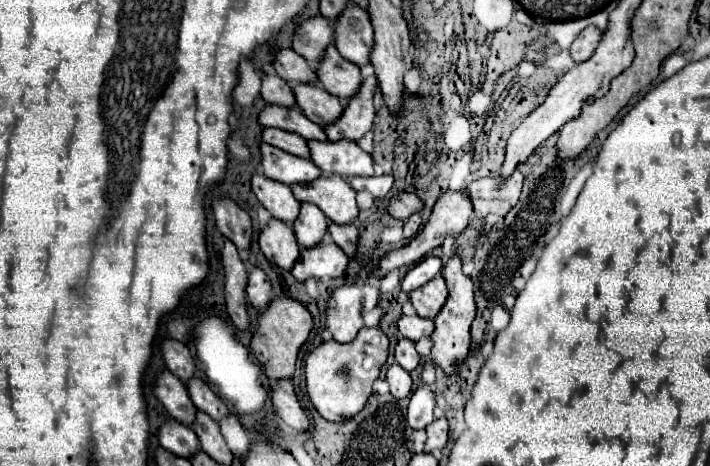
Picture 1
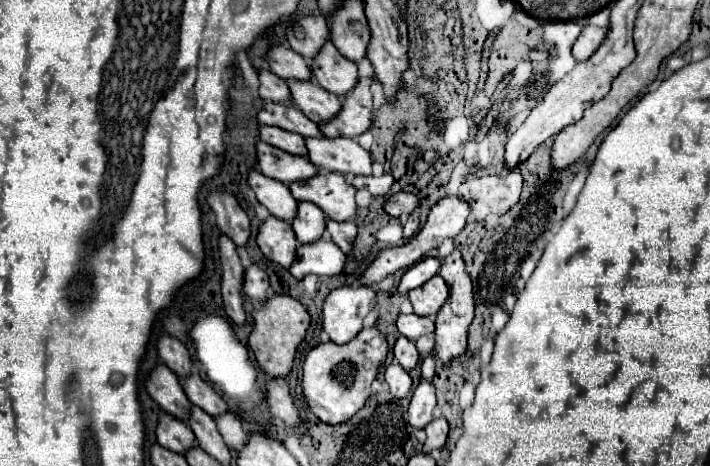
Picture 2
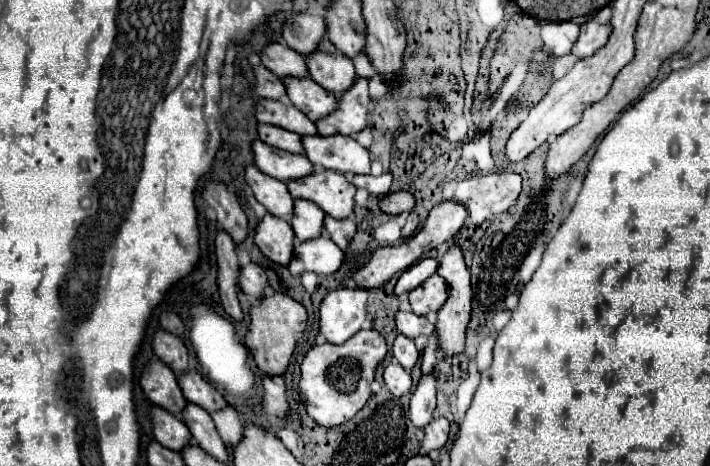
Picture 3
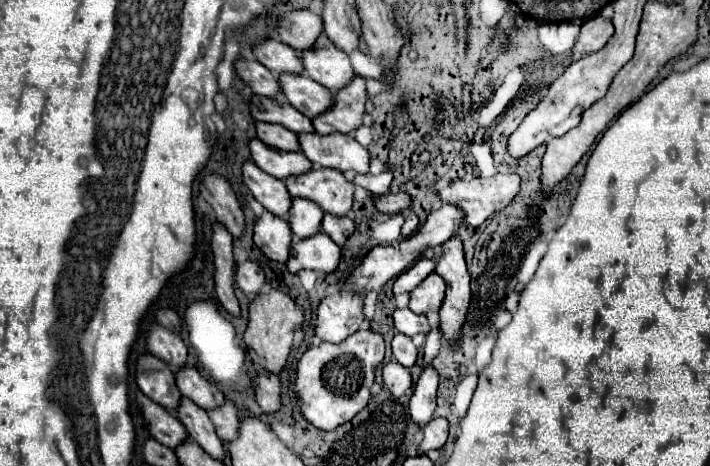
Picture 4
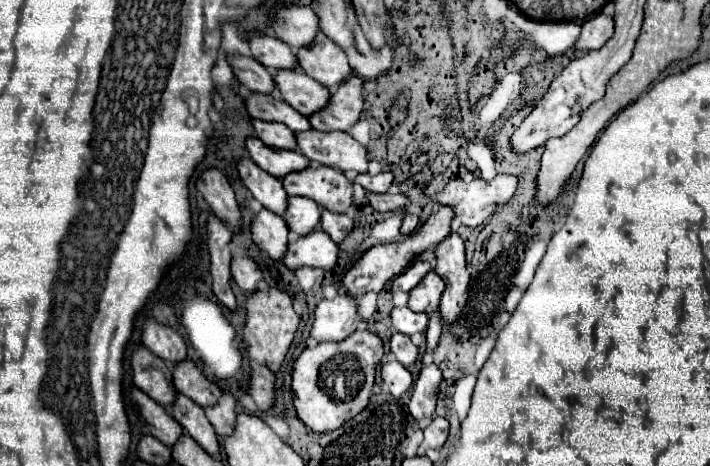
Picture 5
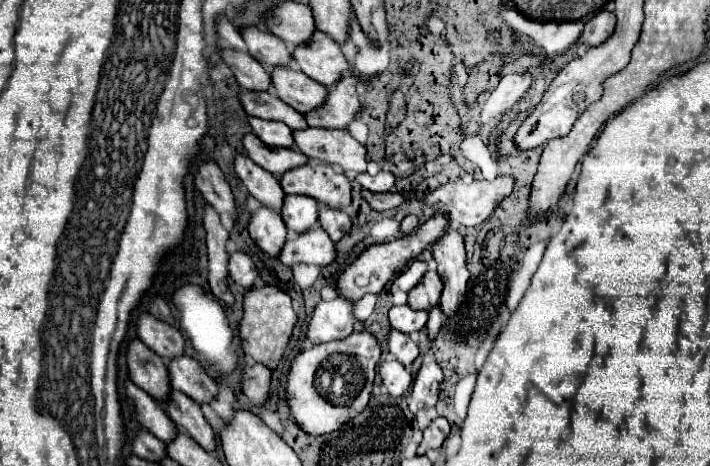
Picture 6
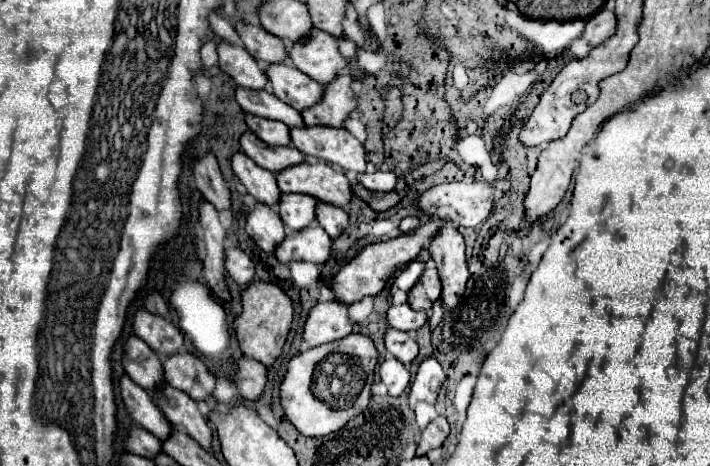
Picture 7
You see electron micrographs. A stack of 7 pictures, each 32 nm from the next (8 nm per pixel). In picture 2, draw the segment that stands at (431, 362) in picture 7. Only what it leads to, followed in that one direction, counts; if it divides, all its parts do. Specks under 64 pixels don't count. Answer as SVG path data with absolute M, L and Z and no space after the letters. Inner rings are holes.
M420 380L418 388L412 394L410 400L410 424L414 428L424 428L430 420L432 420L432 412L436 408L436 392L434 392L434 384L430 380Z

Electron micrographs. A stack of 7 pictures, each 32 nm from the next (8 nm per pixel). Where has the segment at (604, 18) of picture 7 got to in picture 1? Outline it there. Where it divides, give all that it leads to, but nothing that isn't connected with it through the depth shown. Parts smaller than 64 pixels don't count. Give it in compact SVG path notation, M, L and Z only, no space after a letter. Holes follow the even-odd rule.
M588 26L580 32L580 36L572 42L570 46L570 56L574 58L574 62L584 62L592 56L592 52L596 50L598 42L602 40L602 30L596 26Z

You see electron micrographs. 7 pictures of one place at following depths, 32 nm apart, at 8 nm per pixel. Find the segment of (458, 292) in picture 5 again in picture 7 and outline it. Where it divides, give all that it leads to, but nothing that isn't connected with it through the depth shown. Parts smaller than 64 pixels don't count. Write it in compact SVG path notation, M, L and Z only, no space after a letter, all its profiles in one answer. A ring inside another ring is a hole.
M448 220L430 242L430 256L436 262L442 280L442 302L446 308L454 308L466 288L468 268L464 256L464 238L456 226Z

